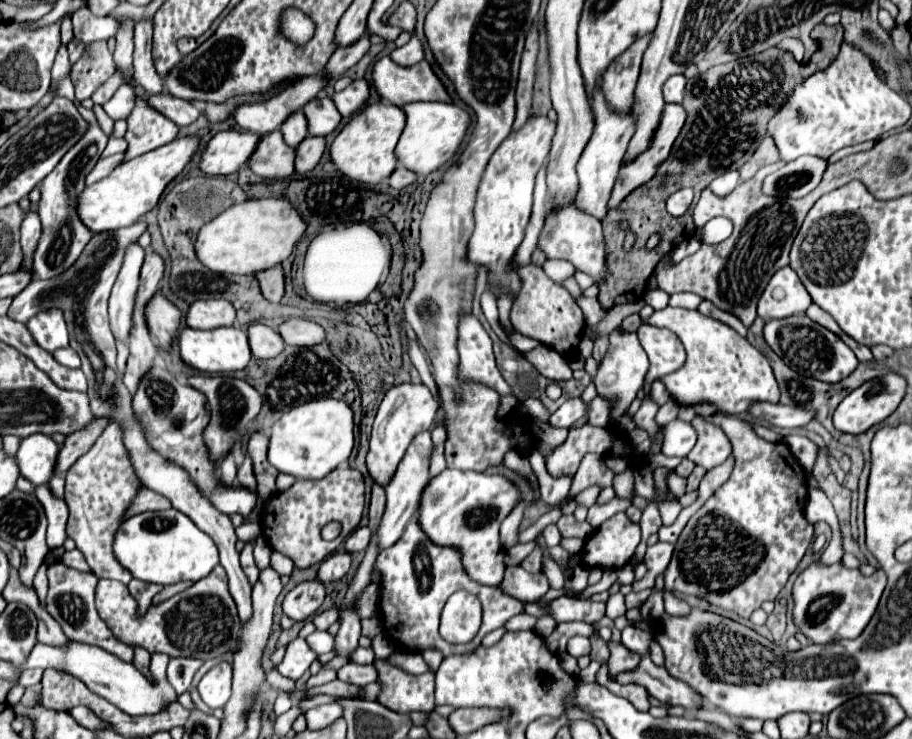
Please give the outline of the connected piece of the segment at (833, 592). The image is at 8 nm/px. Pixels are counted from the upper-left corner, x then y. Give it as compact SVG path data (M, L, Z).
M814 562L794 582L794 622L816 644L856 638L862 634L872 614L876 612L884 586L884 570L878 570L872 576L864 576L860 570L842 566L842 562L836 562L832 566Z

